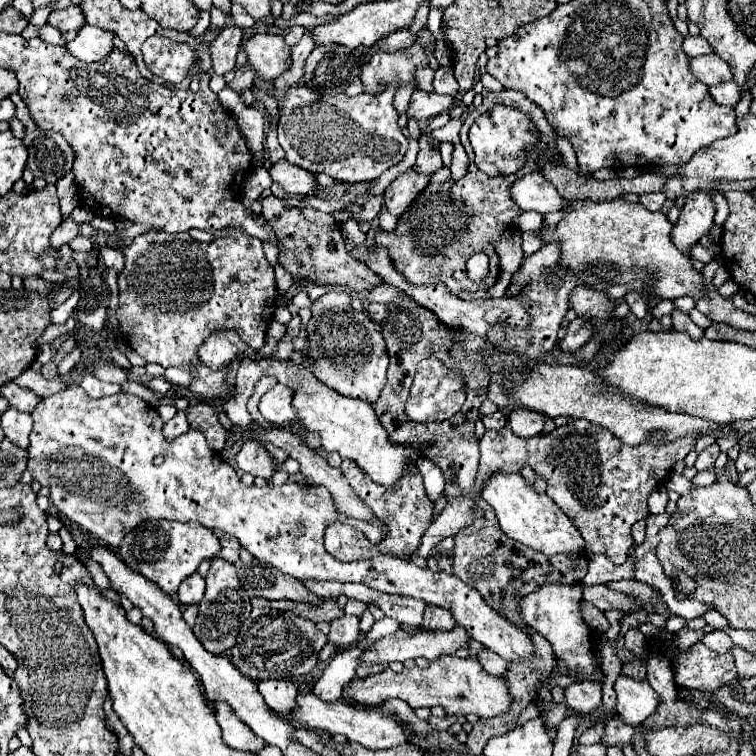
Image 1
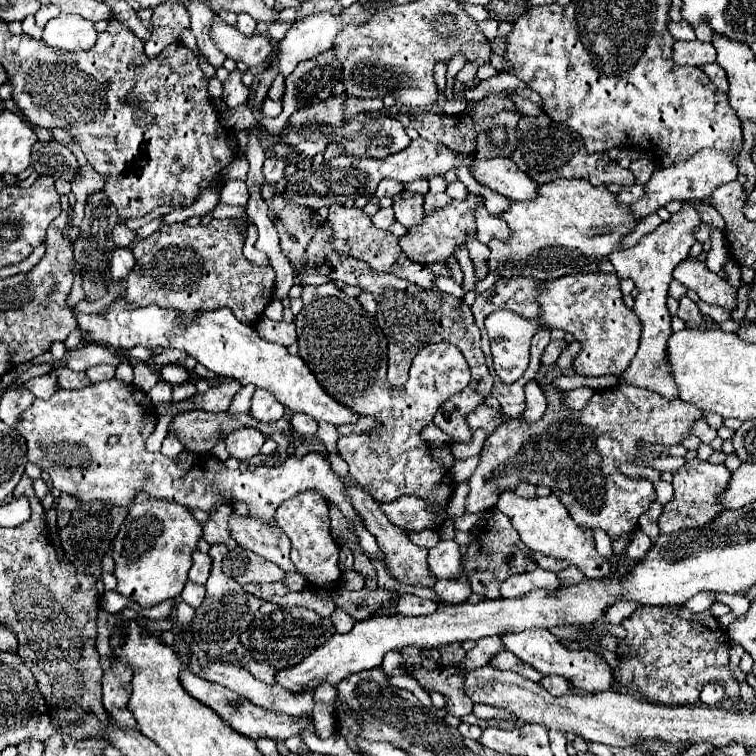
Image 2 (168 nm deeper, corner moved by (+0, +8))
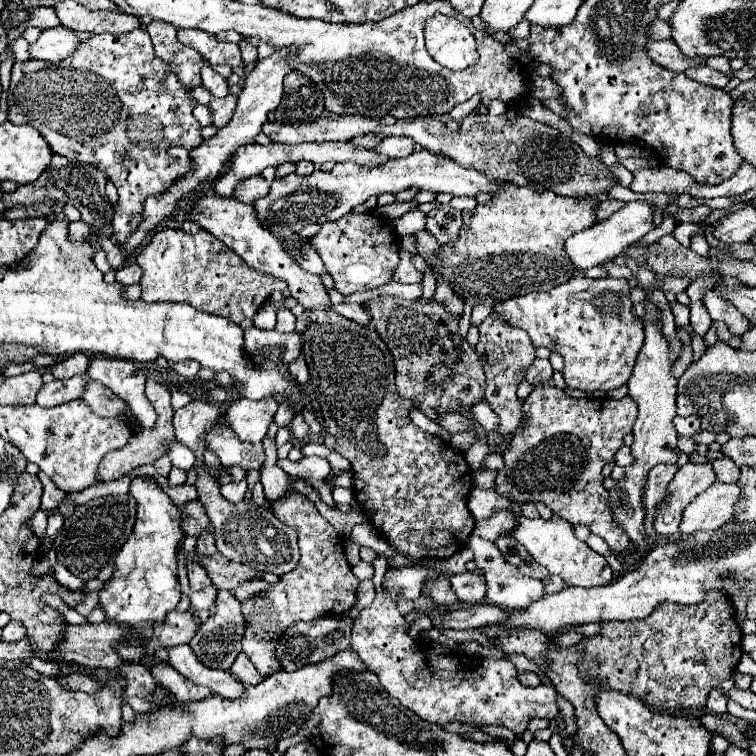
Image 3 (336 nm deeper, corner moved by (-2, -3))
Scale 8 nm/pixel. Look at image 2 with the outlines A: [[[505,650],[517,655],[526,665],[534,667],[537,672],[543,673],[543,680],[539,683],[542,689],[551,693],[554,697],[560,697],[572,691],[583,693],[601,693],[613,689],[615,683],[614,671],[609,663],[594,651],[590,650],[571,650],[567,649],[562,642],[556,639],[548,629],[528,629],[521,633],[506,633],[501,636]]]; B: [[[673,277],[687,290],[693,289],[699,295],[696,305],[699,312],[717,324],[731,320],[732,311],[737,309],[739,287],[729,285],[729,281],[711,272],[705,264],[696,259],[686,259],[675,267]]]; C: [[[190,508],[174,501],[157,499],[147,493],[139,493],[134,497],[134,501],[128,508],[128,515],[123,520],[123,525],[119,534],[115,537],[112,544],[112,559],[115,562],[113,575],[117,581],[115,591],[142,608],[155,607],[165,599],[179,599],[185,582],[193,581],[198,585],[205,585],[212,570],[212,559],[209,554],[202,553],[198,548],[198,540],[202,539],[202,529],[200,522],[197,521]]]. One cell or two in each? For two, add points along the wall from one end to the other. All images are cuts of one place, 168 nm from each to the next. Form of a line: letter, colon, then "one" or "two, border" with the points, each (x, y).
A: two, border (544, 676), (559, 674), (568, 682), (573, 690)
B: two, border (700, 300), (716, 305), (731, 311)
C: two, border (196, 549), (191, 553), (191, 563), (187, 574), (188, 579)

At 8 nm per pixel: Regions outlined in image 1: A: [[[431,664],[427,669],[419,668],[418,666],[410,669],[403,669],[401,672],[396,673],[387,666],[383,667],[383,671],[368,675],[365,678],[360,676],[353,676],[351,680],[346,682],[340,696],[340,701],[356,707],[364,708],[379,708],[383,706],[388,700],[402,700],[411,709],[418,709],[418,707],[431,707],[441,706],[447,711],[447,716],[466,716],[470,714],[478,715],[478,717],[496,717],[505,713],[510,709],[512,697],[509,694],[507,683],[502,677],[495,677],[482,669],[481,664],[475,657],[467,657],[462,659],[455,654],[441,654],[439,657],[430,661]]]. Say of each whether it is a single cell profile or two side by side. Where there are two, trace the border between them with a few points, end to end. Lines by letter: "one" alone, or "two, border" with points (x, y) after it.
A: one

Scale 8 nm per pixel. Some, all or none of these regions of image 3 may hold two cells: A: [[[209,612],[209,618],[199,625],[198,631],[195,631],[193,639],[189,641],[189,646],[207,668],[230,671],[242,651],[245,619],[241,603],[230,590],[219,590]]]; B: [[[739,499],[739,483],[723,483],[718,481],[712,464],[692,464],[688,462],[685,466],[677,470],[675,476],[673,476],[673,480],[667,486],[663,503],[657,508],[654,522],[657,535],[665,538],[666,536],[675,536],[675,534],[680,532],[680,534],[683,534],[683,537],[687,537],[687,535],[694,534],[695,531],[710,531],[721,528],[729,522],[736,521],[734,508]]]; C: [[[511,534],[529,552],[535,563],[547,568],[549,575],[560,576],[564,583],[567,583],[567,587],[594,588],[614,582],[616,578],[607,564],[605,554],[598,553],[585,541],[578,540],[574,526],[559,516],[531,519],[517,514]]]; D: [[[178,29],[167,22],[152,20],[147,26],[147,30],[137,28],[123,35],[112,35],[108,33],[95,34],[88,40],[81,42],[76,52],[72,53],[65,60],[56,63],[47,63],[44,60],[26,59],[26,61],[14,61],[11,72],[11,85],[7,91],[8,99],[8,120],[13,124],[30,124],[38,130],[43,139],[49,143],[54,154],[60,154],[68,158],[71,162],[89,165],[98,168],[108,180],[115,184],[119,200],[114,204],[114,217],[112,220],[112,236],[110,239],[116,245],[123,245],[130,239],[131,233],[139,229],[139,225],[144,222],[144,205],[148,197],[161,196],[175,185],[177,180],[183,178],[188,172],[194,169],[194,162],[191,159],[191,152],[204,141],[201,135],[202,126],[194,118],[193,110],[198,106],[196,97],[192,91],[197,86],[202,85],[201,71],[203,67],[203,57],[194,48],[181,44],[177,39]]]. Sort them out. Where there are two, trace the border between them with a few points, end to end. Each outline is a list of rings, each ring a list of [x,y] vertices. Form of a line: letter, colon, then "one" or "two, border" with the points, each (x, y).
A: one
B: two, border (718, 481), (715, 481), (701, 491), (684, 508), (682, 519), (678, 525), (679, 531)
C: one
D: two, border (146, 30), (153, 52), (170, 65), (181, 83), (192, 90)

